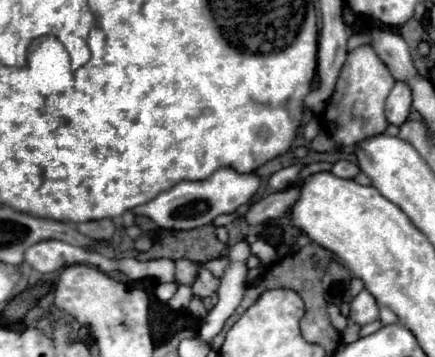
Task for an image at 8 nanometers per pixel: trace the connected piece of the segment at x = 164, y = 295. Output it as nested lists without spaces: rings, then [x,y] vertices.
[[[164,282],[164,284],[158,284],[156,288],[156,296],[160,302],[168,302],[178,290],[178,284],[176,282]]]

